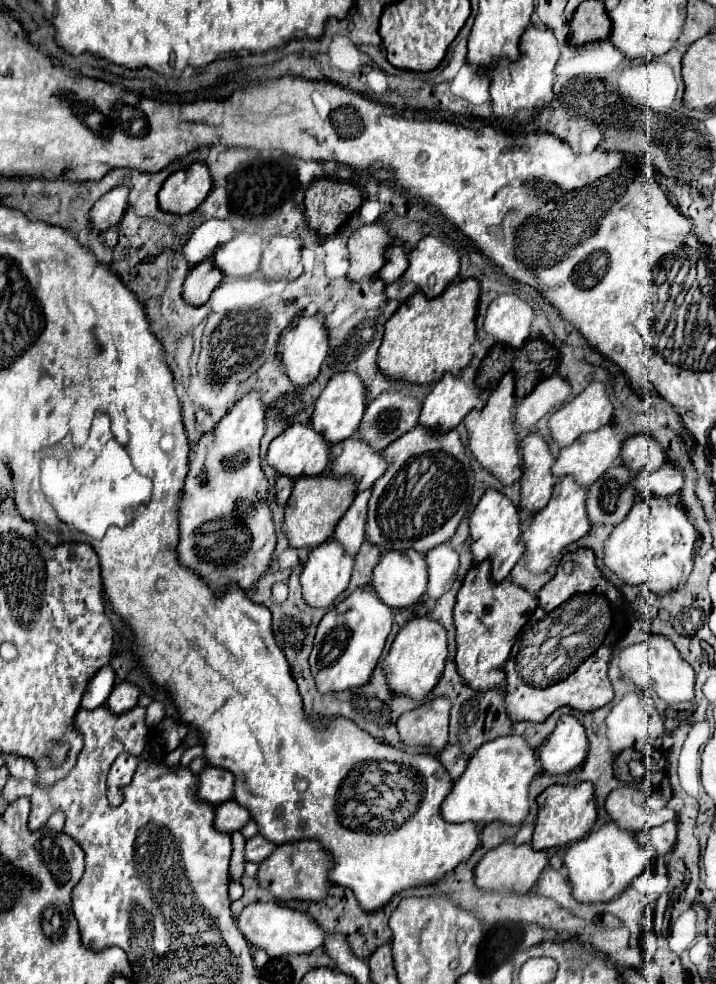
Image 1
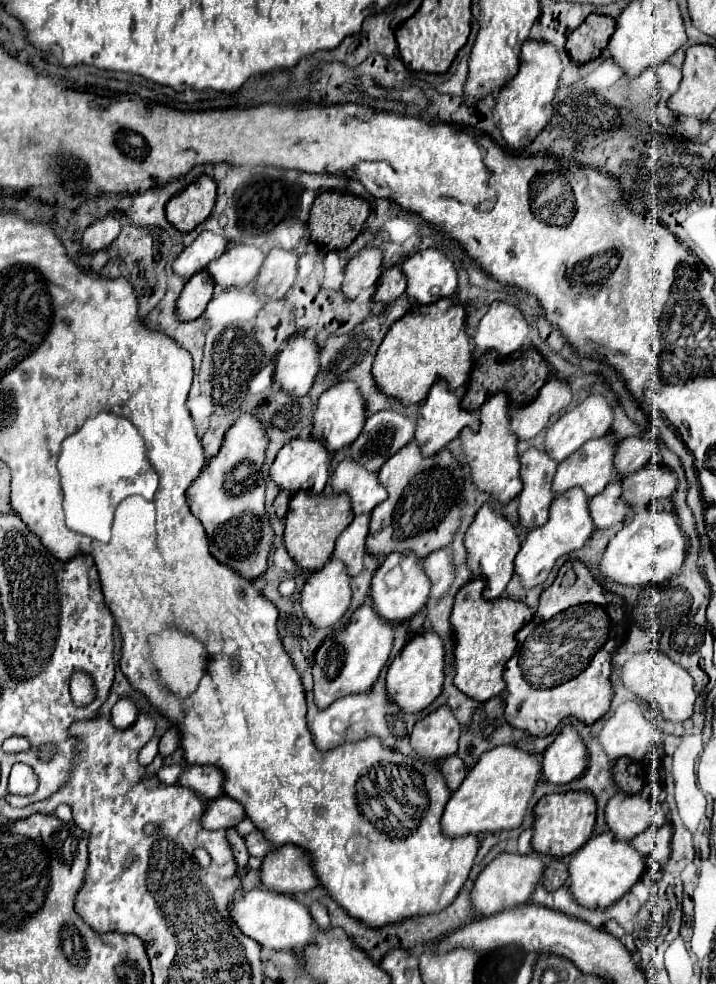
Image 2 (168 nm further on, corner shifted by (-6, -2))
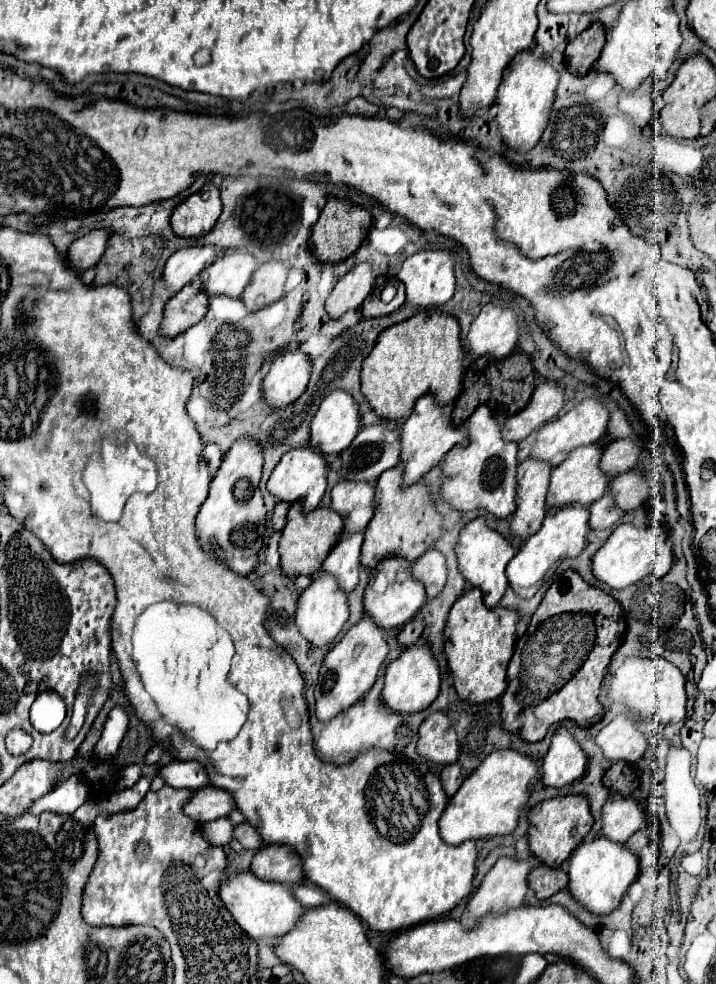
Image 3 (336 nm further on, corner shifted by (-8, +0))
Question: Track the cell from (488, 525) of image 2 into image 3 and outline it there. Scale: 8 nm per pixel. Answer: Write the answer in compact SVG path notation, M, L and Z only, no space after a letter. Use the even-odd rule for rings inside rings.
M478 516L476 520L468 522L464 530L460 532L460 540L456 544L456 554L458 554L458 568L462 576L476 588L482 590L484 594L484 604L488 608L494 608L500 598L504 596L508 588L508 578L506 578L506 564L514 558L516 550L514 546L496 530L492 530L486 524L484 516Z

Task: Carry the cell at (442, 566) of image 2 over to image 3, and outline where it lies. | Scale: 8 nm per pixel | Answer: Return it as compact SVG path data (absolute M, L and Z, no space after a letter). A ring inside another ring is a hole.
M430 548L412 562L412 574L426 586L428 598L434 598L446 584L446 560L436 548Z

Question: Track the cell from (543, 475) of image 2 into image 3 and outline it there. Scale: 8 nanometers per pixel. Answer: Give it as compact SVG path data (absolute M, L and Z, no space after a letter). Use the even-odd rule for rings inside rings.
M526 458L518 466L518 496L516 496L516 512L510 522L510 530L514 536L522 540L530 538L540 530L542 520L546 516L546 492L550 482L552 466L538 458Z

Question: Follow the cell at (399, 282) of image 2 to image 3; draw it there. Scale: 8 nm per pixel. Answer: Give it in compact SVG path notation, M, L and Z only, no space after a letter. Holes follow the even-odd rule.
M400 282L396 286L398 286L398 292L396 292L394 300L388 302L388 304L384 304L380 298L376 298L376 300L364 300L364 304L360 308L362 314L364 314L364 318L378 318L378 316L384 316L384 314L390 314L390 312L398 310L404 304L406 294L404 294L404 286Z

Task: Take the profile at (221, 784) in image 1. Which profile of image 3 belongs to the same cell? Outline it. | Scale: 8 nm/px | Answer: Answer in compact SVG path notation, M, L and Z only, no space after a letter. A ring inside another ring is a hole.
M170 762L168 766L160 768L160 776L172 788L190 788L200 790L210 784L208 772L200 762Z

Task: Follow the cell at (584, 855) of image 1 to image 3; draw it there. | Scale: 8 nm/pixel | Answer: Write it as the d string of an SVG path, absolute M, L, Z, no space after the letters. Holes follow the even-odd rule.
M606 836L594 838L592 842L582 842L570 856L568 866L568 890L586 910L594 914L610 914L614 908L618 908L622 896L626 894L628 886L636 880L640 872L638 856L632 854L624 844L612 842Z

